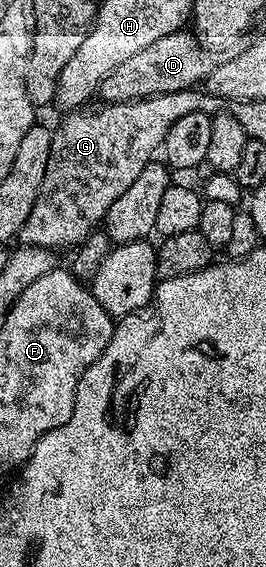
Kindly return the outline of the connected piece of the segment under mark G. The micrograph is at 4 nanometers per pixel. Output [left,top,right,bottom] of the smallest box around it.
[18,88,226,250]

